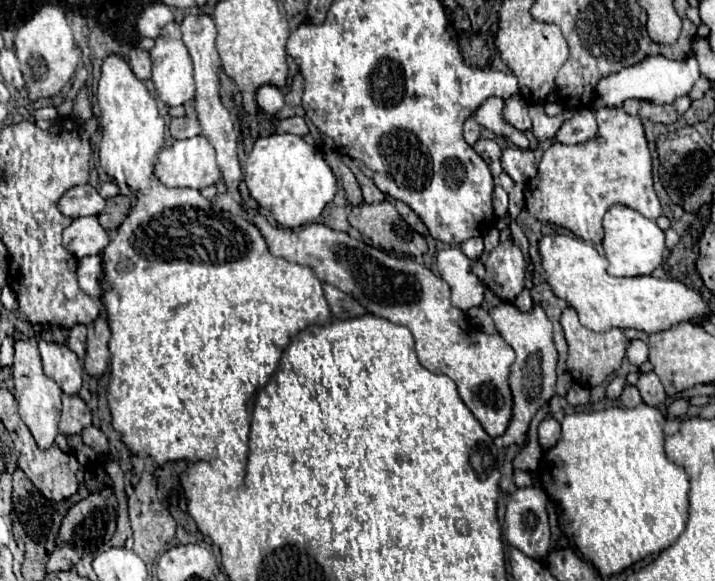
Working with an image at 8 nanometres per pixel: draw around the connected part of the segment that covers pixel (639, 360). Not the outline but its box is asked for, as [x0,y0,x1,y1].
[627,340,647,366]

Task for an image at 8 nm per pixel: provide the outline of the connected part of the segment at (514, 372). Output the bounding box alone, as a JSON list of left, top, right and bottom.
[491,302,557,447]

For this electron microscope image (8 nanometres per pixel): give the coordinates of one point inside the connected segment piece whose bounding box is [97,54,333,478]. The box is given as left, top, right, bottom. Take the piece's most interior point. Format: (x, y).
(200, 311)

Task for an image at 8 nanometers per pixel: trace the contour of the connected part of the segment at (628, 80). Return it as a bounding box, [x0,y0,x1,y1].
[593,56,699,110]

